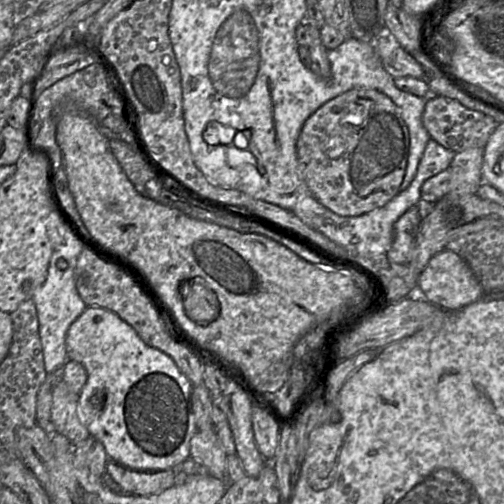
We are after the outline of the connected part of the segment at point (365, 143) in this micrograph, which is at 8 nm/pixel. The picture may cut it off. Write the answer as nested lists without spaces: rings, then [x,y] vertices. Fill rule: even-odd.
[[[364,88],[349,90],[317,109],[305,121],[296,145],[300,171],[312,195],[332,212],[351,217],[383,207],[400,192],[409,148],[409,129],[396,104],[382,92]],[[333,136],[346,140],[346,151],[336,159],[326,155],[326,144]]]

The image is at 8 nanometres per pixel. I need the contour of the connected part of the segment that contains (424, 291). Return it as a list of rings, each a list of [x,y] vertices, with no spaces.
[[[444,249],[430,259],[420,274],[415,294],[444,310],[457,311],[479,300],[484,292],[466,261],[455,252]]]

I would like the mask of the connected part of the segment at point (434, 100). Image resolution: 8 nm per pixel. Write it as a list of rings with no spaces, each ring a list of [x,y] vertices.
[[[430,94],[427,98],[422,122],[431,139],[455,153],[469,148],[485,147],[498,123],[482,112],[471,110],[457,100]]]

